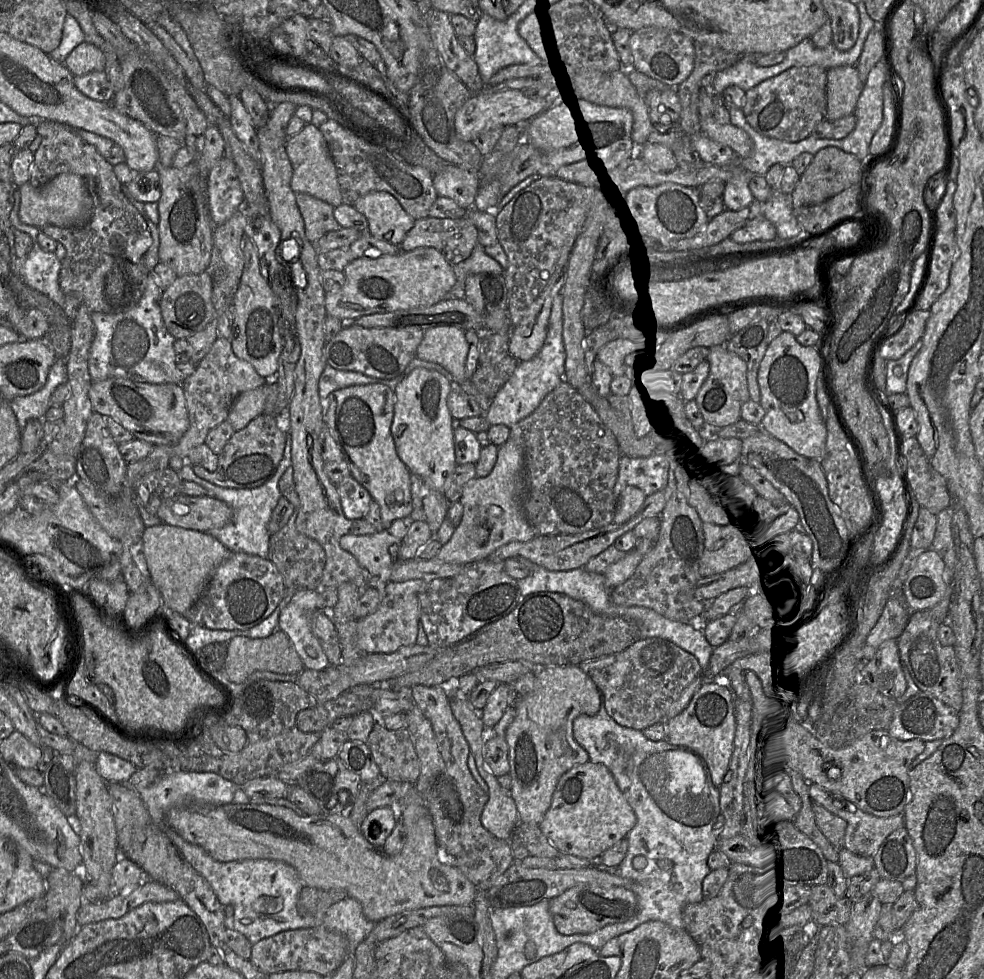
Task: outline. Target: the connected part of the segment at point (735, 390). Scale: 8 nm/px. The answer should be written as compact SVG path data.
M725 345L711 347L707 360L710 363L709 375L700 387L695 400L710 429L720 429L741 419L741 407L750 399L747 365L737 354L730 352Z

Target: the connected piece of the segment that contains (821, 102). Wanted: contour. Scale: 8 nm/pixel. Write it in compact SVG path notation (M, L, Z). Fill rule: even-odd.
M819 65L791 67L768 78L745 92L743 113L751 127L758 133L786 142L798 142L811 135L815 126L825 118L826 71Z

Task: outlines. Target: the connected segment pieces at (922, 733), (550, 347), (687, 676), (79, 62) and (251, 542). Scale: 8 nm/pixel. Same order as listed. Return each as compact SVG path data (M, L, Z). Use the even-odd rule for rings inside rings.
M919 691L896 705L888 732L903 741L944 740L953 734L958 724L957 711L930 693Z
M555 296L547 325L547 335L541 350L530 360L518 362L510 379L493 398L486 414L486 420L492 425L513 425L532 414L541 401L560 382L564 380L565 349L562 339L562 296Z
M641 638L621 652L579 664L602 695L607 714L620 726L644 730L662 722L670 706L703 670L697 658L675 643L658 638Z
M83 42L76 46L67 56L64 65L74 76L93 71L105 71L106 56L100 47Z
M287 433L288 435L283 458L279 463L275 474L270 480L259 487L252 489L232 489L217 486L198 477L194 473L192 469L193 464L191 463L184 465L179 471L176 471L182 481L190 481L201 485L207 490L207 496L219 499L232 508L234 515L231 522L221 528L207 531L207 533L222 543L230 552L242 552L249 555L259 556L264 559L268 559L269 557L270 534L268 532L268 522L273 509L281 497L278 482L282 474L292 465L292 440L290 433Z

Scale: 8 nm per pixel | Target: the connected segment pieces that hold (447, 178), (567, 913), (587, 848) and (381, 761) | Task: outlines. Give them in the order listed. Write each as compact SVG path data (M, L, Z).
M449 164L433 175L433 187L438 196L452 199L463 209L473 207L479 189L479 173Z
M578 884L549 900L549 911L560 934L590 934L607 925L634 918L638 913L638 901L634 892L623 887Z
M588 761L560 777L540 829L561 853L601 862L601 855L627 838L636 823L636 815L609 769Z
M377 721L367 743L382 779L409 782L415 786L420 764L406 728L388 730Z

